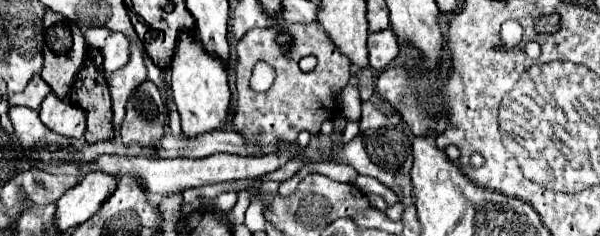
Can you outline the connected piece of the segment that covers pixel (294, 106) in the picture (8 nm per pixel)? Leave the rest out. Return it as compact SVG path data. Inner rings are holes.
M292 23L288 25L288 31L292 31L294 37L294 47L288 55L280 55L280 47L276 47L274 27L248 31L248 35L244 35L236 47L238 105L234 109L230 127L232 131L240 133L246 143L258 145L260 155L280 153L282 147L296 145L300 131L308 131L312 135L320 133L322 123L338 113L336 93L344 89L350 79L350 59L338 51L332 39L316 23ZM308 55L314 55L318 59L318 65L314 71L304 73L298 67L298 59ZM258 61L266 61L276 71L274 85L266 93L254 93L248 85L252 69Z

